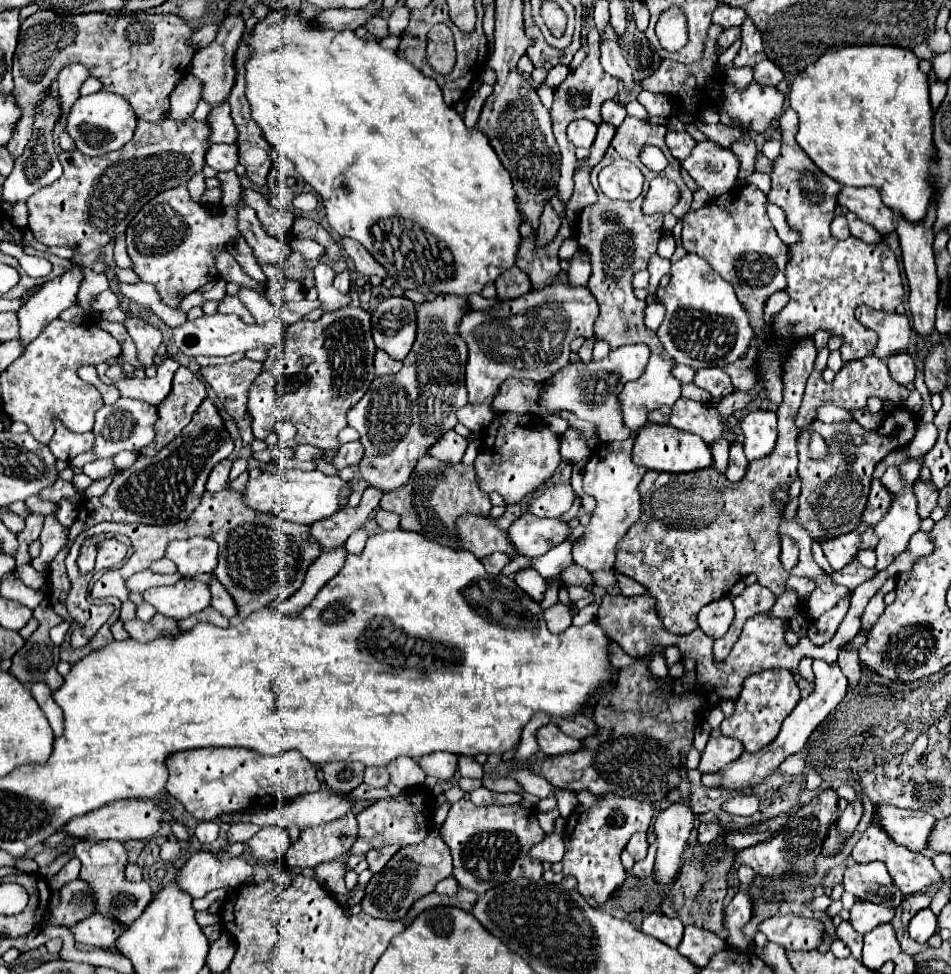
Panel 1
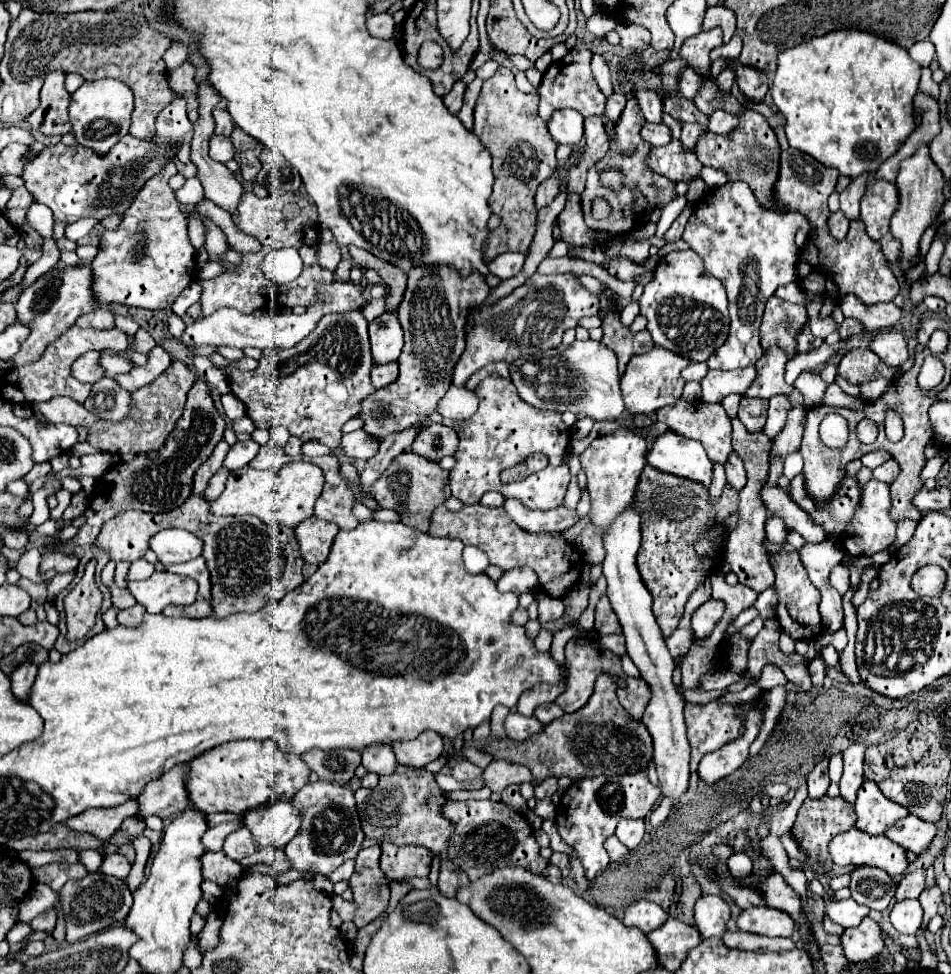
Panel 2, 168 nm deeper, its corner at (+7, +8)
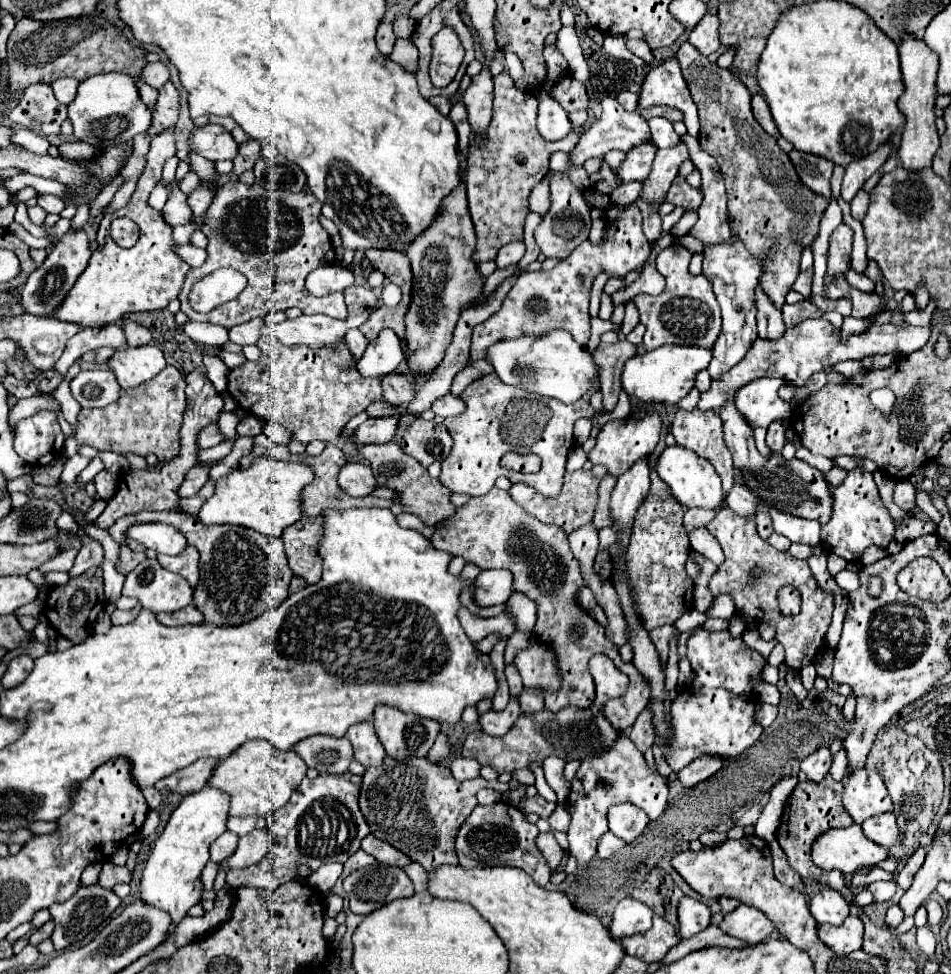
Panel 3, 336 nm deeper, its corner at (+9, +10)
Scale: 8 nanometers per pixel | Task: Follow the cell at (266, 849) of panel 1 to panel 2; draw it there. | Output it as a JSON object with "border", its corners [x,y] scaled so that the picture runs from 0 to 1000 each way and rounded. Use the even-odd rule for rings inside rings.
{"border":[[[253,849],[249,853],[245,853],[243,857],[239,857],[237,866],[234,866],[234,874],[239,880],[253,884],[260,878],[266,878],[272,874],[272,868],[266,859],[264,853],[260,853],[260,849]]]}

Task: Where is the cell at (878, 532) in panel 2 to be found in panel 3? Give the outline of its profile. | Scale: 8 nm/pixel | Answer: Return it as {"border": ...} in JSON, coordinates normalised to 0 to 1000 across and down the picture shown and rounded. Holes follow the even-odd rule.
{"border":[[[905,477],[891,484],[889,494],[874,502],[874,510],[876,510],[874,533],[863,541],[863,555],[874,568],[891,576],[901,576],[912,562],[922,560],[931,564],[939,555],[941,547],[939,533],[922,506],[918,488],[910,484]]]}

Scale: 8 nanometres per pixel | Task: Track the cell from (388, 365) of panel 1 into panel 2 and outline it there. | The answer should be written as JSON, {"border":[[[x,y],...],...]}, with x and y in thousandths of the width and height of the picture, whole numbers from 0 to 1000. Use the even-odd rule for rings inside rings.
{"border":[[[407,373],[407,375],[392,375],[390,379],[390,391],[394,397],[403,397],[407,393],[413,393],[417,389],[417,373]]]}

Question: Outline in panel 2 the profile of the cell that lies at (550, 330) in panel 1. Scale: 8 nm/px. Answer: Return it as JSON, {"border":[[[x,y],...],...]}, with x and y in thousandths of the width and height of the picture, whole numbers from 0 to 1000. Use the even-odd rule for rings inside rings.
{"border":[[[563,280],[548,295],[533,305],[495,317],[497,336],[491,342],[491,356],[478,377],[476,395],[489,397],[491,389],[506,377],[523,371],[539,373],[546,367],[563,364],[565,356],[588,356],[596,338],[607,336],[611,325],[624,325],[630,319],[628,303],[619,301],[607,284],[594,282],[569,282]]]}

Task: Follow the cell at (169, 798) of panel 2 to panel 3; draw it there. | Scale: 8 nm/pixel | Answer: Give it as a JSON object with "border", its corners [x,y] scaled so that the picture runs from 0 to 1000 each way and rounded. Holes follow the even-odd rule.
{"border":[[[224,777],[205,781],[203,785],[182,792],[178,798],[171,798],[165,804],[165,810],[176,808],[178,812],[186,812],[190,816],[203,814],[207,810],[213,810],[220,804],[220,800],[222,800],[228,785],[230,785],[230,779],[224,779]]]}

